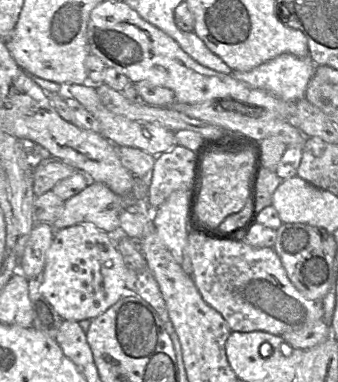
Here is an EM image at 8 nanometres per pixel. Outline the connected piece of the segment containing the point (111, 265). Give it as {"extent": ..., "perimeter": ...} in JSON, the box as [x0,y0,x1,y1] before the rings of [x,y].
{"extent":[40,223,126,322],"perimeter":[[[91,223],[57,230],[47,251],[40,293],[63,320],[79,322],[103,314],[123,296],[126,267],[107,232]]]}

